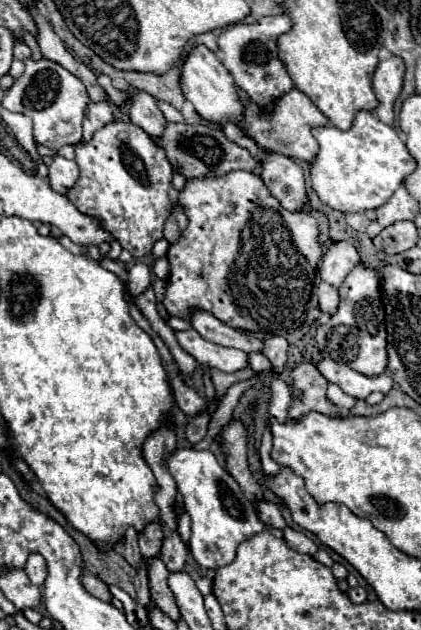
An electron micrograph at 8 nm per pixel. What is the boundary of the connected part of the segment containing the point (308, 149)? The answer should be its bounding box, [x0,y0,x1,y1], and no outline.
[242,89,330,163]

